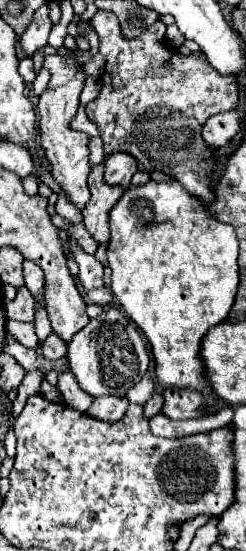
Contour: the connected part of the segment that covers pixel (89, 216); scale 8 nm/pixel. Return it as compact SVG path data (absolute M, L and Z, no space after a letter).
M96 165L90 171L88 177L88 187L90 187L90 201L84 205L82 215L84 215L84 225L88 229L88 233L92 235L94 241L98 241L98 245L106 243L110 239L110 229L108 229L108 213L112 209L112 205L122 197L124 189L118 185L106 185L104 183L104 165Z

